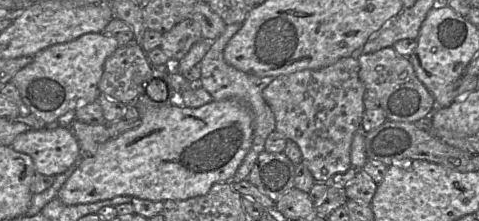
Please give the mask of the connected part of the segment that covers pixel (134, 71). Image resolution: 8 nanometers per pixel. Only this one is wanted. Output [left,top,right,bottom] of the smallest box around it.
[98,42,152,104]

